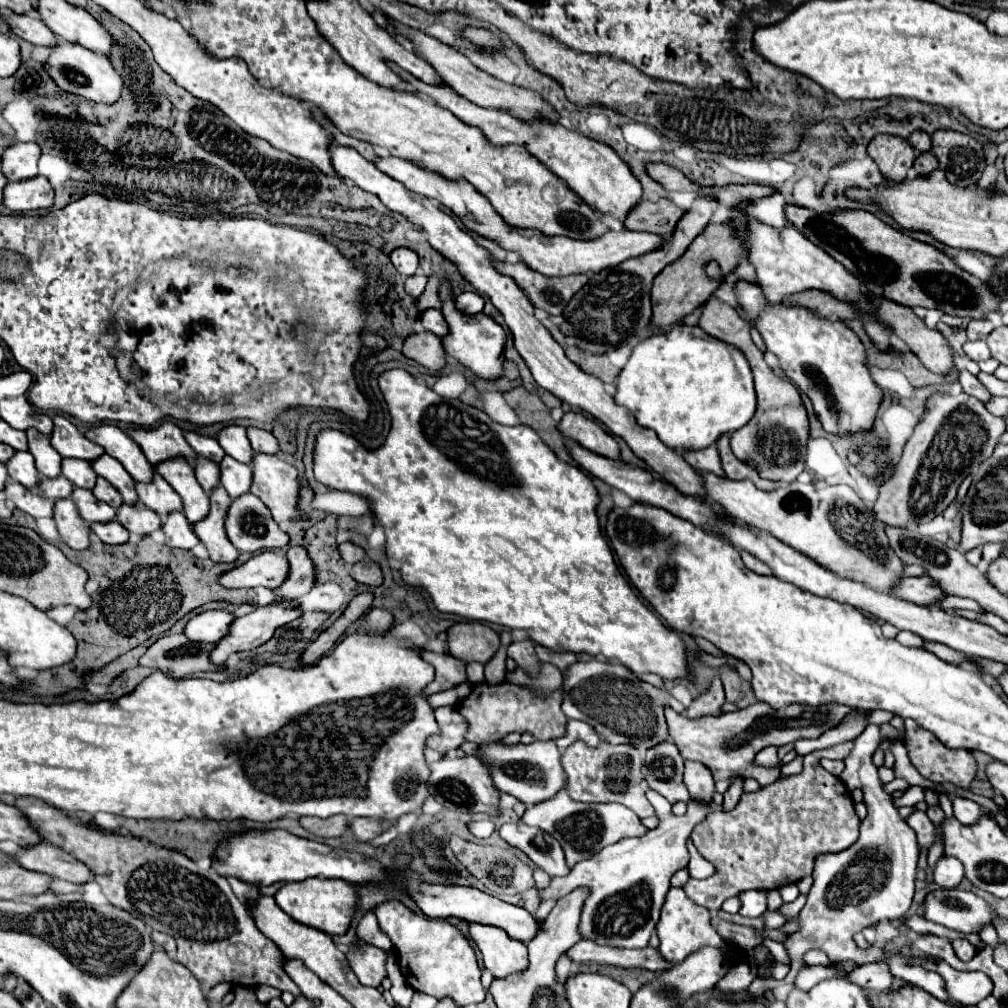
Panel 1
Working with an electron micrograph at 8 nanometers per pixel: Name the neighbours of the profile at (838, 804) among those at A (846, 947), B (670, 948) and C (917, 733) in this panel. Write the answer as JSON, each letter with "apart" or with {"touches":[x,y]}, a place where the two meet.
{"A":{"touches":[836,851]},"B":{"touches":[695,902]},"C":"apart"}

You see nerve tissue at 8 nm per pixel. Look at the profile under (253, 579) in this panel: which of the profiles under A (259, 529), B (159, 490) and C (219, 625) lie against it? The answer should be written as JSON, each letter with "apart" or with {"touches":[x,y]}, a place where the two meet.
{"A":{"touches":[272,549]},"B":"apart","C":"apart"}

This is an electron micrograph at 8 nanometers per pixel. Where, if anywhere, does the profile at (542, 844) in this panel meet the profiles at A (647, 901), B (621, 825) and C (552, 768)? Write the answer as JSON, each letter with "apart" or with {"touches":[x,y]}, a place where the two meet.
{"A":{"touches":[562,876]},"B":{"touches":[552,836]},"C":"apart"}

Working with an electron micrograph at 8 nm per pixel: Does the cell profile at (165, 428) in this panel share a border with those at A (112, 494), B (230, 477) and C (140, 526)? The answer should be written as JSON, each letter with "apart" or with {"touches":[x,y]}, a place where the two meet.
{"A":"apart","B":"apart","C":"apart"}

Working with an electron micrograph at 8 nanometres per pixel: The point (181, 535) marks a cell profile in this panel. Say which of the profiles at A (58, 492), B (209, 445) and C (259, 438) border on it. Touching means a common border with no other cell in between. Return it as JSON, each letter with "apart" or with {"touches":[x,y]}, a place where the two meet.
{"A":"apart","B":"apart","C":"apart"}

